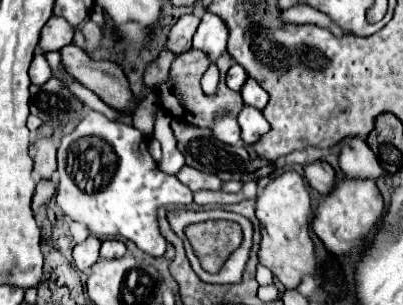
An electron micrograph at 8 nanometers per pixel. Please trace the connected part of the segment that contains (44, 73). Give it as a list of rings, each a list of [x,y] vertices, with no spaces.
[[[37,50],[37,54],[33,56],[33,62],[31,62],[31,68],[29,68],[29,76],[31,76],[31,82],[33,84],[45,84],[53,74],[51,74],[51,68],[45,60],[45,54],[41,50]]]

